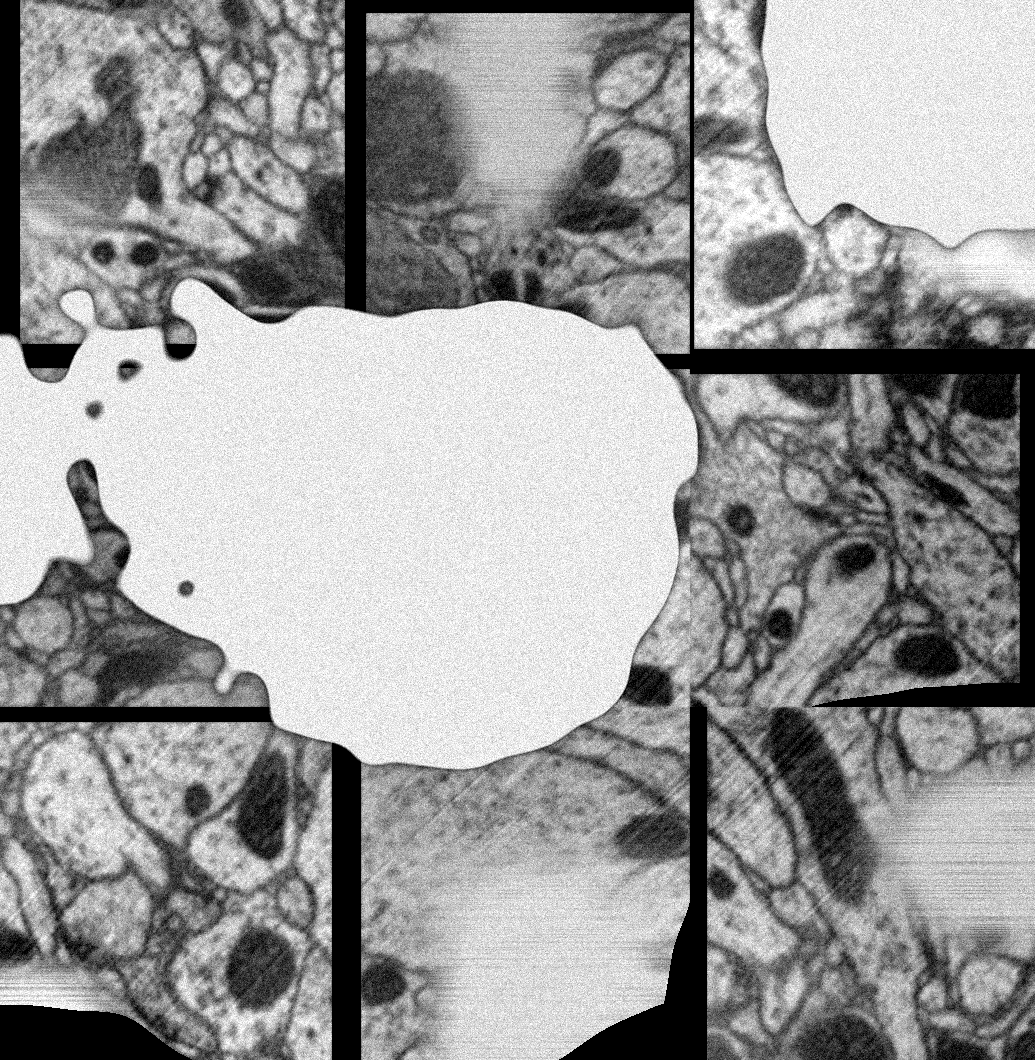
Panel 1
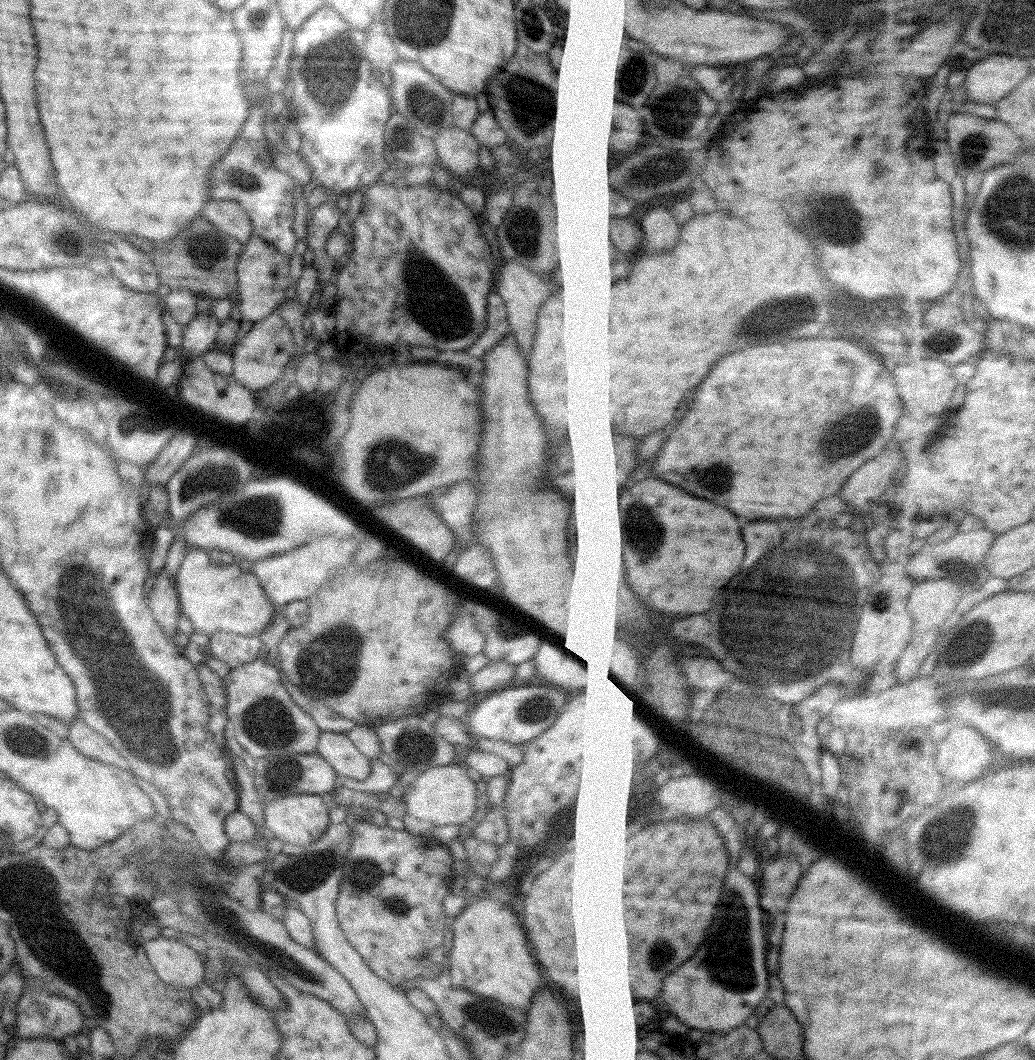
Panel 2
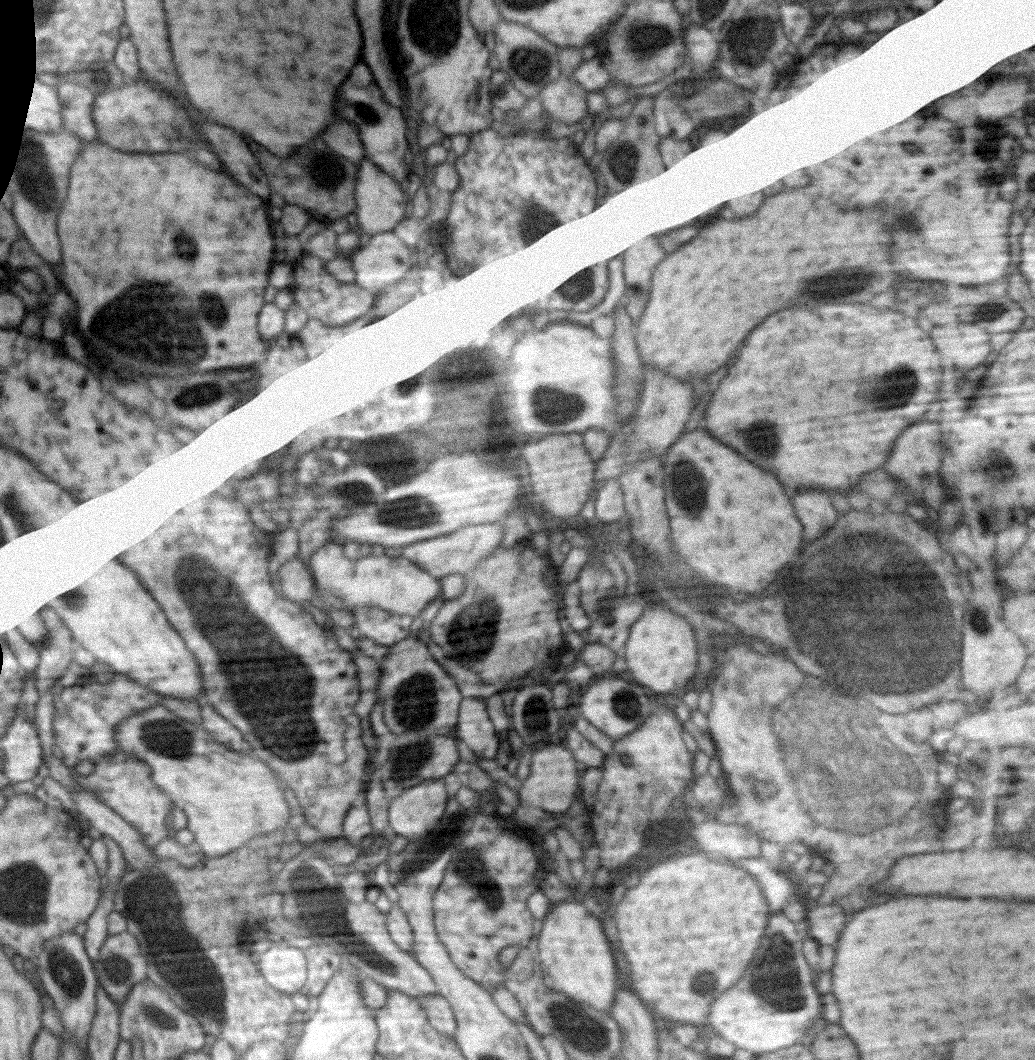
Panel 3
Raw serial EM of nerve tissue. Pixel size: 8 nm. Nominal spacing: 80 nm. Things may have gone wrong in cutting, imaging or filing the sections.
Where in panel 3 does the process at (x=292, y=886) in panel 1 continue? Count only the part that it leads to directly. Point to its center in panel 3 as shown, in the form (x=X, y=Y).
(x=834, y=1051)

